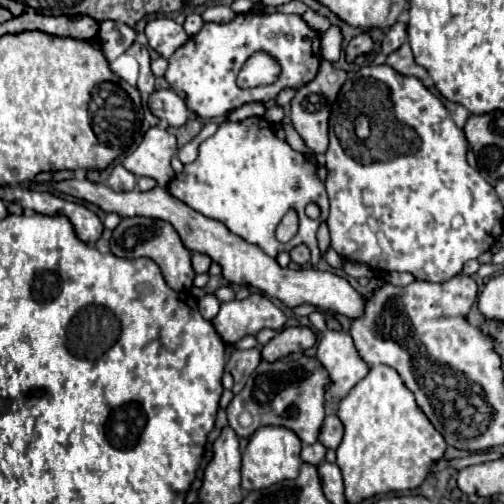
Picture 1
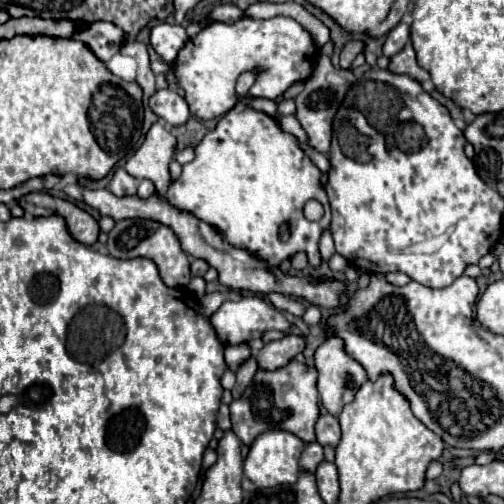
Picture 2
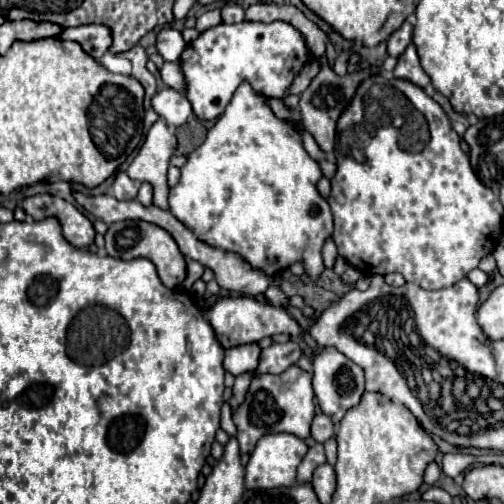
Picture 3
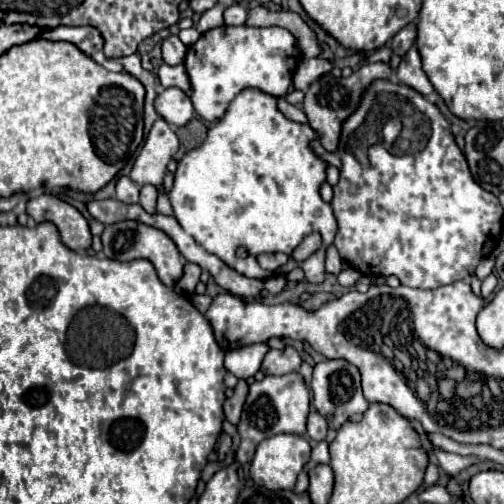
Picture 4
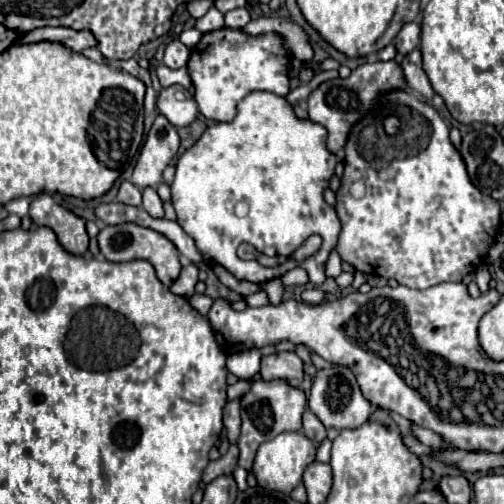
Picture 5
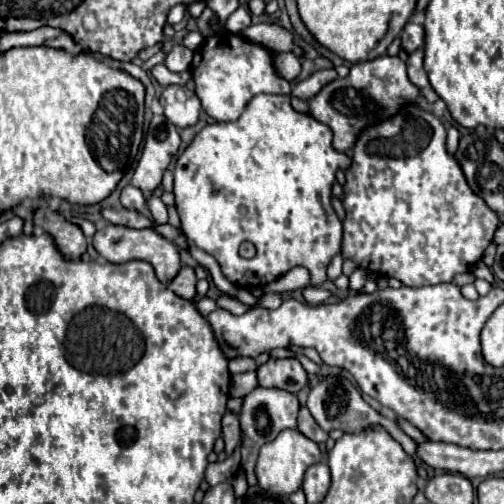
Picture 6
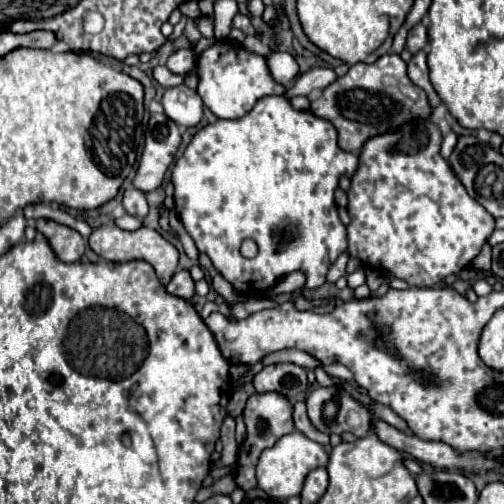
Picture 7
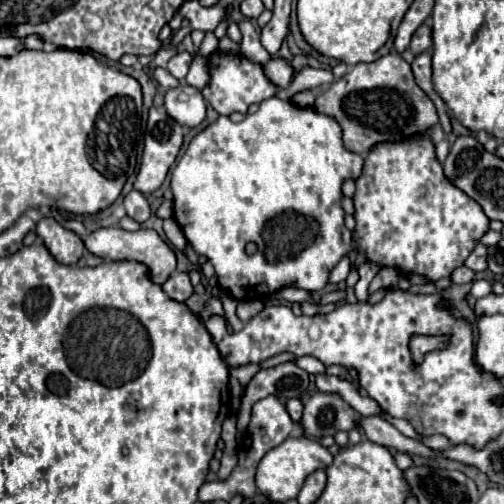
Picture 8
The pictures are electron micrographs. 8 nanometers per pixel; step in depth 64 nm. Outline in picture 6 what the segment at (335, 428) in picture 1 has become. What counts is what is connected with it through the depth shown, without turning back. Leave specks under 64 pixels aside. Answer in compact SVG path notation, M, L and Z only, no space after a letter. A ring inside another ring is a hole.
M302 406L302 408L300 408L300 414L298 414L298 430L300 430L306 438L310 438L310 440L314 440L314 442L318 442L318 444L324 444L326 438L328 438L328 434L324 436L324 430L316 424L316 420L312 418L312 414L308 412L306 406Z

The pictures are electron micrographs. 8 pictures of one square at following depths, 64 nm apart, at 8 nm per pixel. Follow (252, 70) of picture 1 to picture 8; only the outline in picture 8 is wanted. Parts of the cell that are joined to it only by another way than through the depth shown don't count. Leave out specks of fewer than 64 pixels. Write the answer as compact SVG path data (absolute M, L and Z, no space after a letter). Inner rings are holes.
M274 96L260 102L258 110L242 122L220 116L192 138L184 156L172 168L174 218L196 254L210 260L218 284L236 300L262 298L286 286L308 292L322 290L328 284L330 270L352 248L352 234L344 226L340 206L340 188L344 180L356 180L362 168L364 156L356 156L342 146L342 130L336 120ZM248 242L258 244L258 252L252 256L244 252Z

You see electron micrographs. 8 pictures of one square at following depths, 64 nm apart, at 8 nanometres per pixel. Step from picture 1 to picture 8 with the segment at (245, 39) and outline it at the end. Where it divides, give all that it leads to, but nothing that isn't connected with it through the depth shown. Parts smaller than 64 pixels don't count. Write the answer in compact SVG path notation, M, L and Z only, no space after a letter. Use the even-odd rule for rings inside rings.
M220 50L212 52L208 56L208 72L210 72L210 82L202 88L202 96L220 116L230 116L232 112L246 114L252 104L260 104L262 100L272 98L278 90L266 78L262 64L256 64L242 54L224 54Z

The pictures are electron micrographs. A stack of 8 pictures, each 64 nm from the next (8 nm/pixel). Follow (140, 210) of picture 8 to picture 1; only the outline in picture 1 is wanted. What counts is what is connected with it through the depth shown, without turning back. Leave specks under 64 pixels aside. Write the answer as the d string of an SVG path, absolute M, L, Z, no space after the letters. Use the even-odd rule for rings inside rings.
M116 164L114 170L108 176L108 186L116 192L124 192L124 190L134 190L136 188L136 176L132 172L128 172L122 164Z

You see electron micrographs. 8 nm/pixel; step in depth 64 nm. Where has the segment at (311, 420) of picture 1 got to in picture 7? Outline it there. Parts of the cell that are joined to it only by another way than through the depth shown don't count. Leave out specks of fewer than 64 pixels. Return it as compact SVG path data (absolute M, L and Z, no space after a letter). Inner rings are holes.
M264 392L264 394L250 394L246 408L244 408L244 424L246 424L246 440L240 446L238 452L238 466L236 466L236 474L228 474L224 478L220 478L216 484L212 484L210 488L200 488L200 492L196 494L195 501L204 502L206 498L214 496L214 494L232 494L232 490L236 486L250 490L256 486L256 476L254 476L254 468L258 462L258 456L264 448L270 448L278 442L280 436L294 432L294 420L292 420L292 402L286 396L280 396L278 392Z

